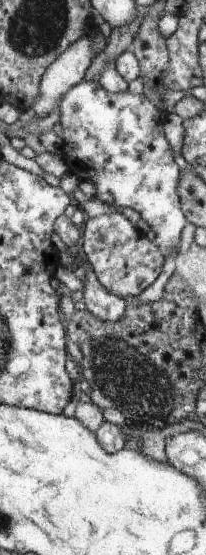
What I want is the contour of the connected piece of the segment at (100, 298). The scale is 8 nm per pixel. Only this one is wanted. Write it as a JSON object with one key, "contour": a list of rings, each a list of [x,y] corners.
{"contour":[[[89,265],[86,269],[84,283],[84,304],[86,310],[104,322],[117,322],[125,316],[127,304],[115,294],[111,294],[105,286],[101,285],[97,274]]]}

